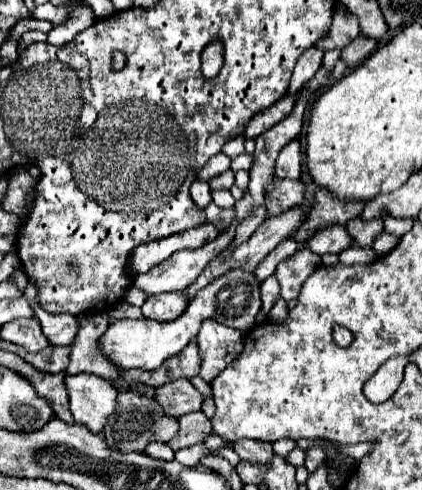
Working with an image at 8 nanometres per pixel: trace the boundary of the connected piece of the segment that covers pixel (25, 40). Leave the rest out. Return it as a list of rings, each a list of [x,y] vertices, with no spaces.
[[[32,30],[22,35],[18,43],[18,53],[22,53],[29,45],[36,42],[46,42],[47,34],[41,31]]]

